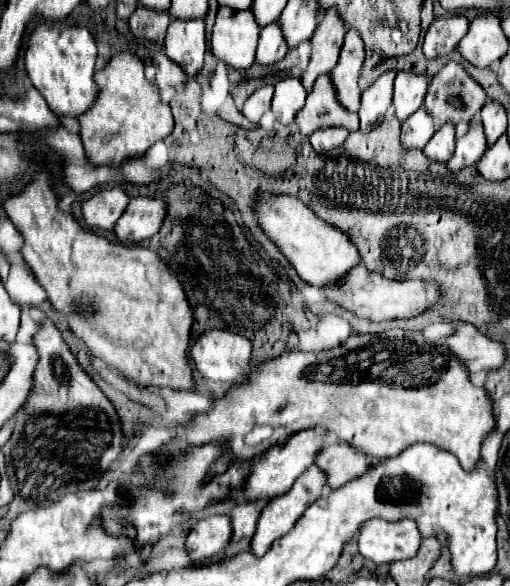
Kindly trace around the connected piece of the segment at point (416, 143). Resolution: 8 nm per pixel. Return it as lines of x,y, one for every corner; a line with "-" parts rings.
424,107
414,111
404,123
402,123
402,143
404,147
424,147
428,139
434,135
434,119
428,115

